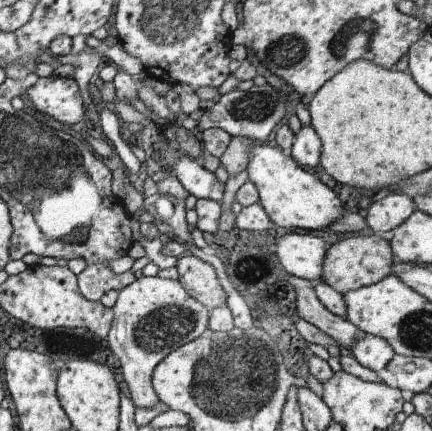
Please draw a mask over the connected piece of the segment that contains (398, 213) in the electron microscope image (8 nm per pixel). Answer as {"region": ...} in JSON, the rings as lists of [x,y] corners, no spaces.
{"region":[[[392,193],[370,206],[366,224],[375,234],[385,235],[408,220],[416,208],[412,197]]]}

